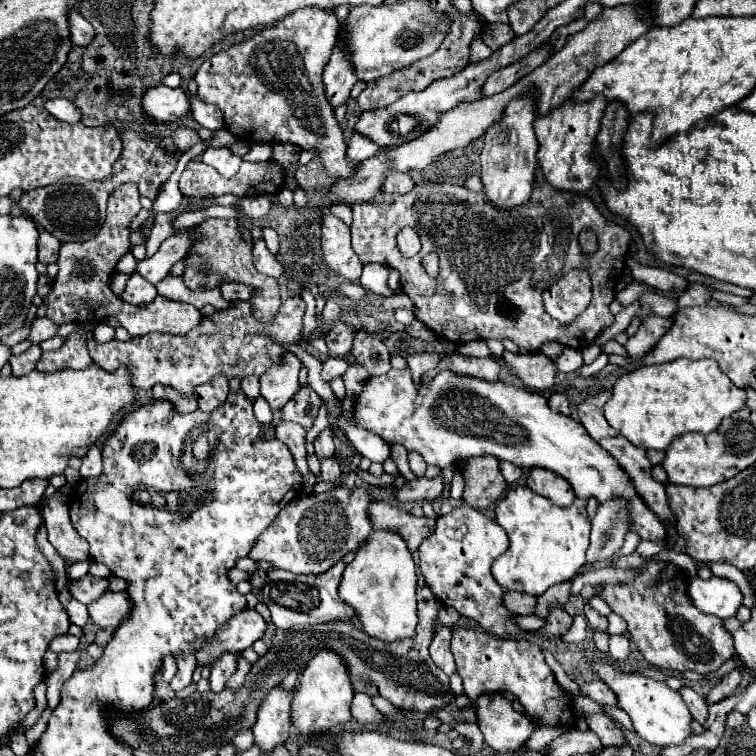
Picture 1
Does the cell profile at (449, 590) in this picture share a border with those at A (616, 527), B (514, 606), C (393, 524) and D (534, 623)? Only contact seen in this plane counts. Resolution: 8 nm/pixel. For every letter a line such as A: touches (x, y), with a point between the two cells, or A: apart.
A: apart
B: touches (503, 606)
C: touches (428, 535)
D: touches (517, 625)

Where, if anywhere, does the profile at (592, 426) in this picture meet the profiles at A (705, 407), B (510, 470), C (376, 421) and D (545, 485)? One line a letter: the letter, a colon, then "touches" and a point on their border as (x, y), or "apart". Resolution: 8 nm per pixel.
A: touches (604, 415)
B: apart
C: touches (585, 429)
D: apart

